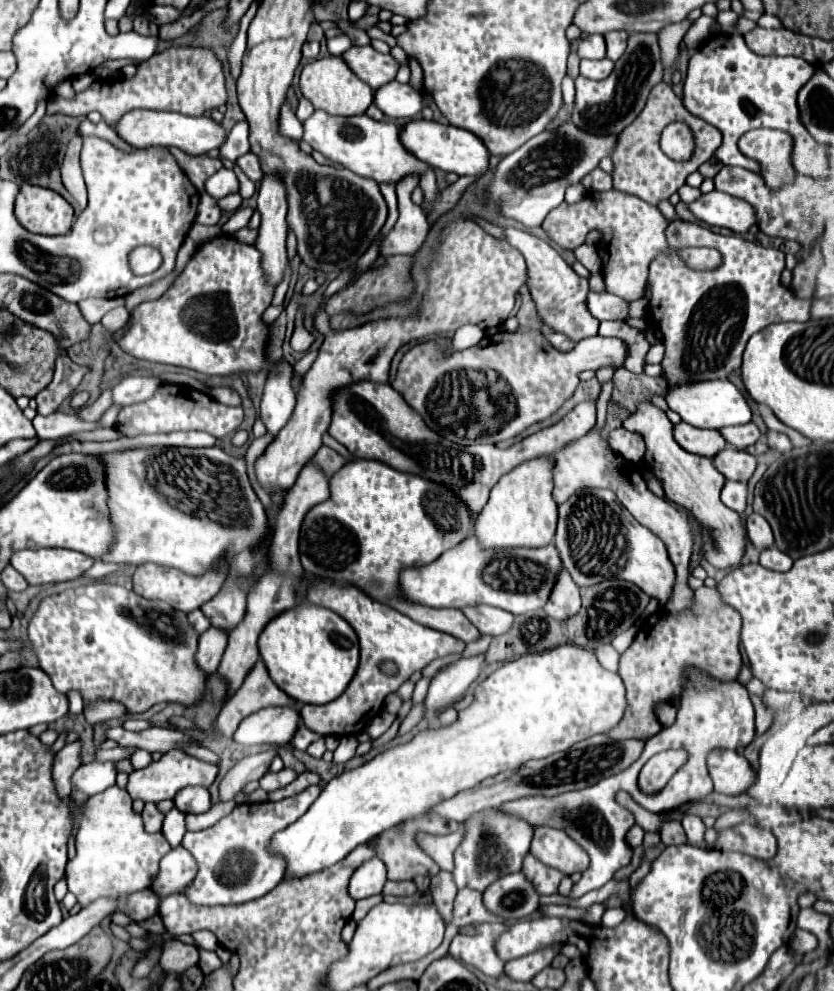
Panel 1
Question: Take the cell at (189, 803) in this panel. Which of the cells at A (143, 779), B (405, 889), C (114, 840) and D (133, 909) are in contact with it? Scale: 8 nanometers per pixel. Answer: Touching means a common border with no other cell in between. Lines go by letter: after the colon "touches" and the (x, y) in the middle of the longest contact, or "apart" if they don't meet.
A: touches (190, 786)
B: apart
C: apart
D: apart

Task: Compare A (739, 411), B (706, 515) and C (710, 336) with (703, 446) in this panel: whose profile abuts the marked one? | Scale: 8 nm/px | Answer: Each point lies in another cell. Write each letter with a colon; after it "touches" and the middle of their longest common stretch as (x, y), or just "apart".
A: touches (699, 427)
B: touches (685, 449)
C: apart

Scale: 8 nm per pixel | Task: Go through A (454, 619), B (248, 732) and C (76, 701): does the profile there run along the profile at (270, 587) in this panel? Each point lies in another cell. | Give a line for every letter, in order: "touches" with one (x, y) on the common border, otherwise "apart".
A: touches (304, 518)
B: apart
C: apart

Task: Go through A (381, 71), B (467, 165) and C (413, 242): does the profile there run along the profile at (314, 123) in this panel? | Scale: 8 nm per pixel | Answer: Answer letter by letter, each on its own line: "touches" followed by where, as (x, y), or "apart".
A: apart
B: touches (410, 152)
C: touches (407, 175)

